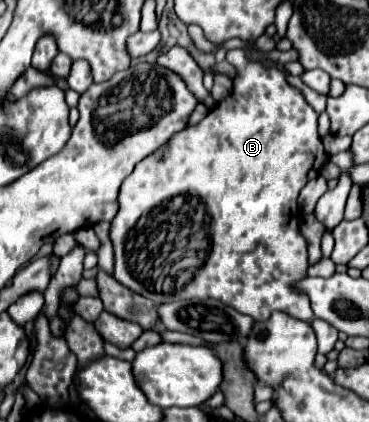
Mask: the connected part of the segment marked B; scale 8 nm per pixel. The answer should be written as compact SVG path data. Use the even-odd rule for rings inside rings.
M229 50L227 52L227 62L235 66L235 78L233 78L233 92L221 100L197 126L185 128L179 134L175 134L167 148L155 152L153 156L141 160L135 170L123 180L121 192L119 192L119 212L111 222L109 238L115 250L115 270L113 276L117 282L127 286L129 290L149 298L155 304L163 302L173 302L173 300L183 300L183 298L215 298L221 300L223 304L235 308L241 314L251 316L255 322L261 322L269 318L275 310L281 310L293 318L301 318L309 322L313 318L313 312L309 310L309 300L303 294L297 294L291 284L303 280L307 276L307 242L301 236L299 224L299 192L303 186L316 178L320 174L321 168L327 162L327 154L323 148L323 142L317 134L317 112L301 98L299 90L293 90L293 86L287 84L287 74L275 64L251 64L243 50Z

